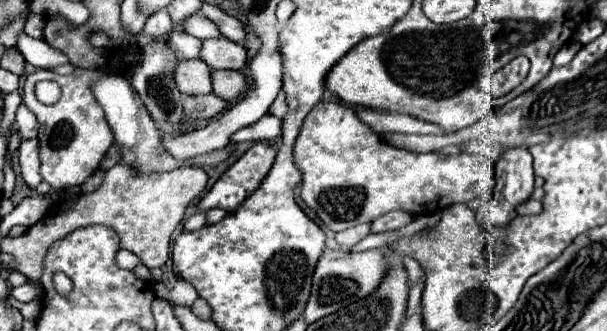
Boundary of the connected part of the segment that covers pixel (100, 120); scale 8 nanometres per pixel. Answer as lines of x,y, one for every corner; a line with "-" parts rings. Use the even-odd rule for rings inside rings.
108,49
110,65
96,67
96,69
74,69
74,75
58,77
52,71
38,69
34,73
28,73
24,77
24,105
36,115
40,123
38,133
38,145
40,145
40,175
46,183
54,187
54,191
62,191
74,185
82,185
100,165
102,157
112,145
112,131
108,127
108,121
104,117
102,107
98,105
96,97
92,95
92,83
100,81
100,77
106,77
116,67
116,55
124,55
122,49
-
38,81
56,81
62,89
62,97
56,105
42,105
34,97
34,85

